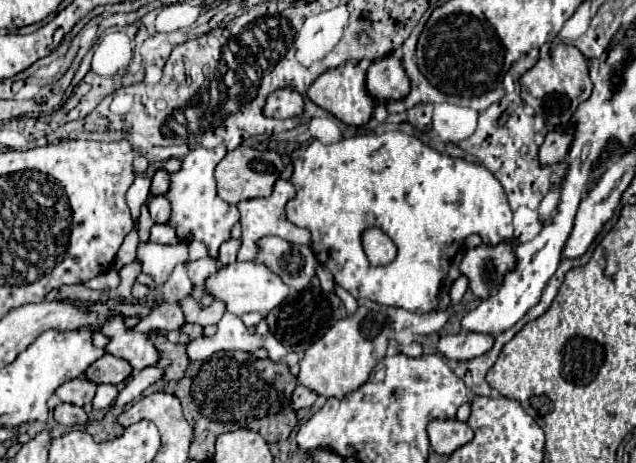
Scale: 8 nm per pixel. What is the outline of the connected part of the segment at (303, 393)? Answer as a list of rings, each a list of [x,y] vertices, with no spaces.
[[[297,385],[297,389],[293,391],[293,397],[291,397],[291,407],[295,411],[299,411],[303,407],[311,407],[315,403],[315,399],[317,399],[317,395],[311,389],[307,389],[303,385]]]

